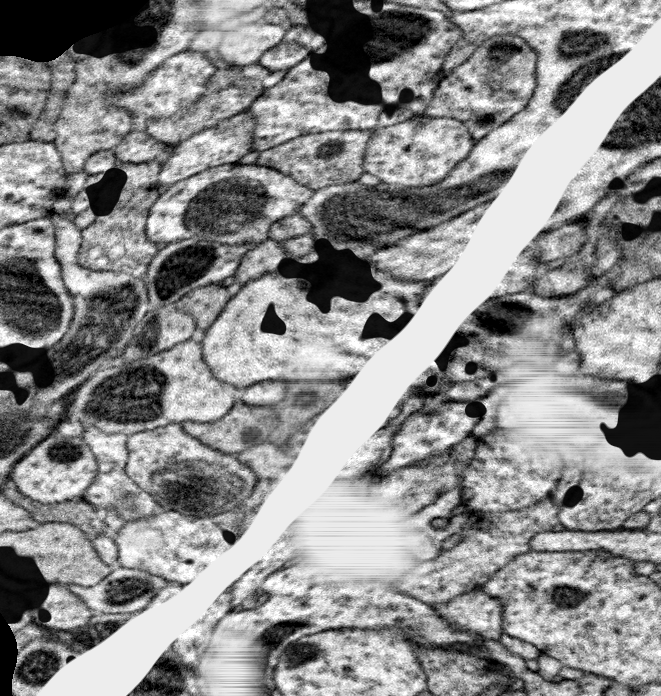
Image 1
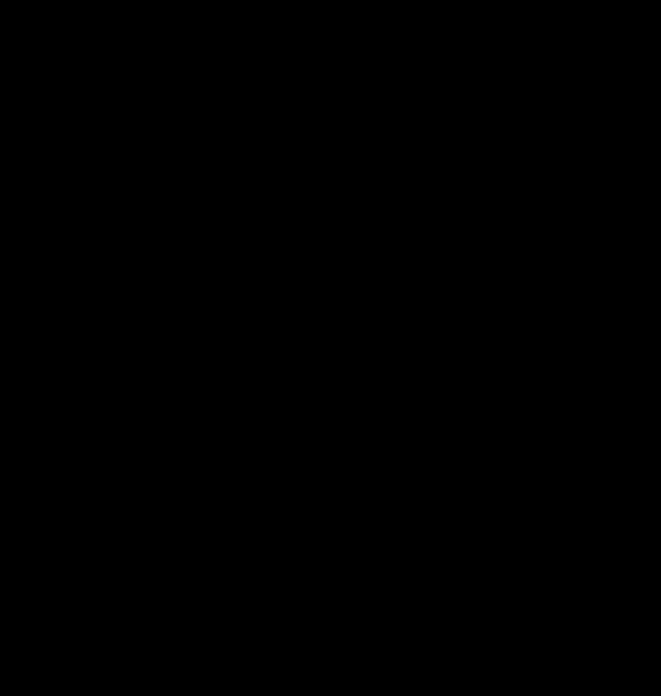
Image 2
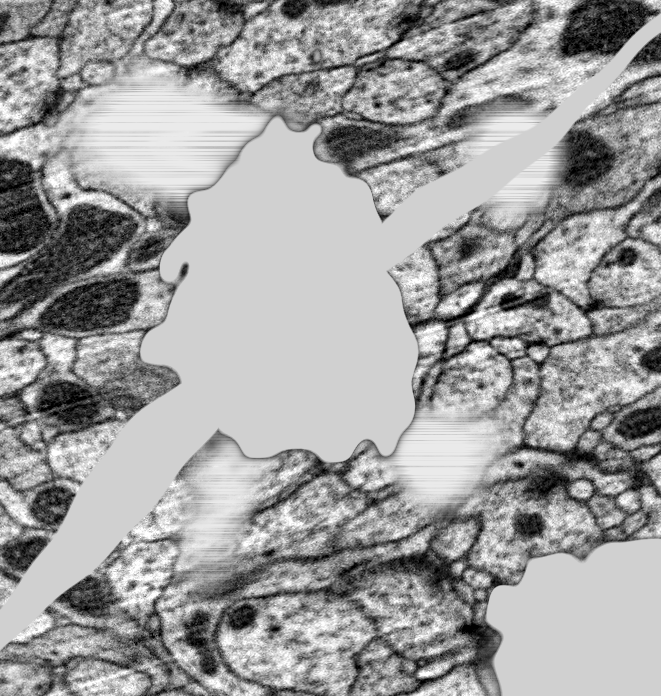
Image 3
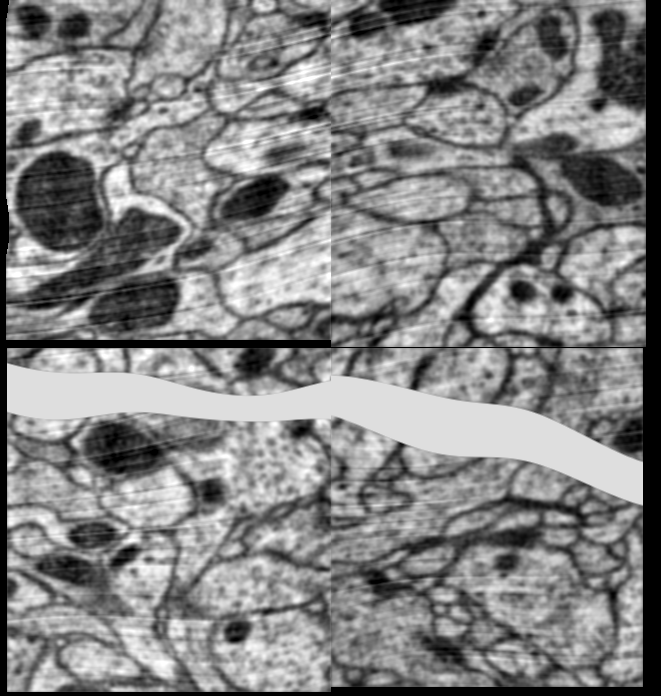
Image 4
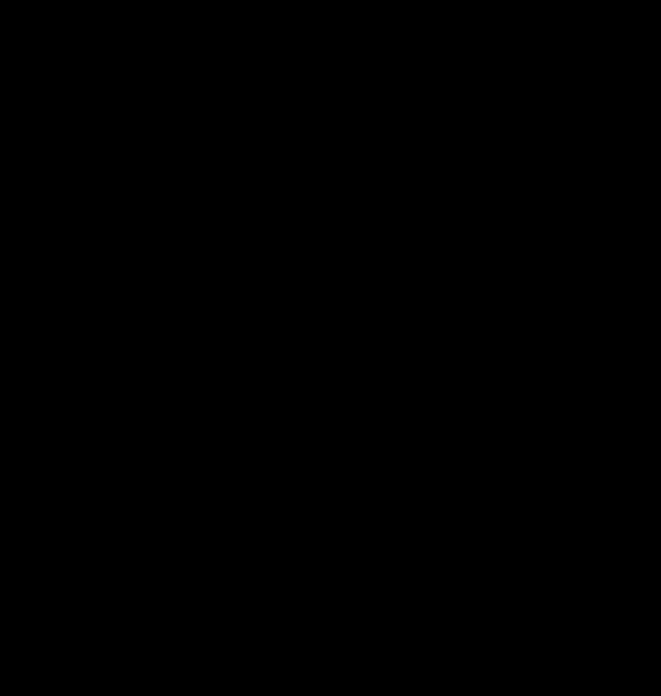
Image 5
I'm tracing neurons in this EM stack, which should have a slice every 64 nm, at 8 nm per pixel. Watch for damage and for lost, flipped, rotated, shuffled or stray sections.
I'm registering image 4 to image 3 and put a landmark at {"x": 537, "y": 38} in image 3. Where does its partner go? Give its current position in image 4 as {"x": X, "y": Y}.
{"x": 577, "y": 90}

